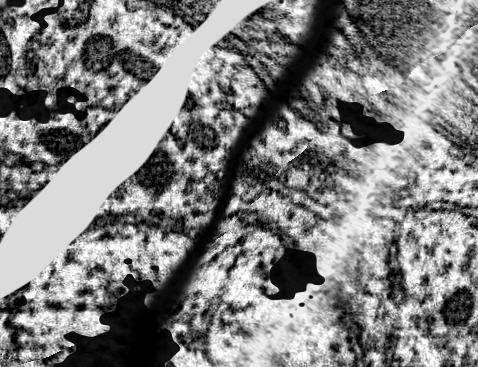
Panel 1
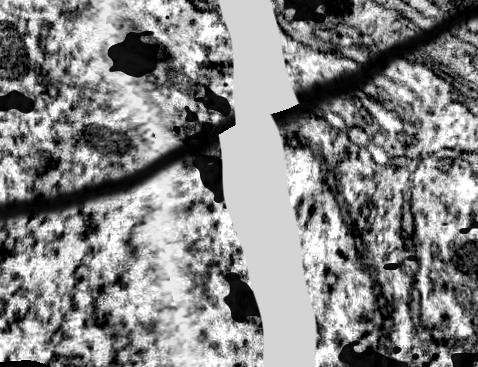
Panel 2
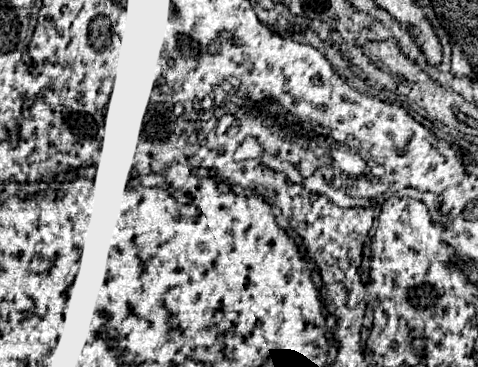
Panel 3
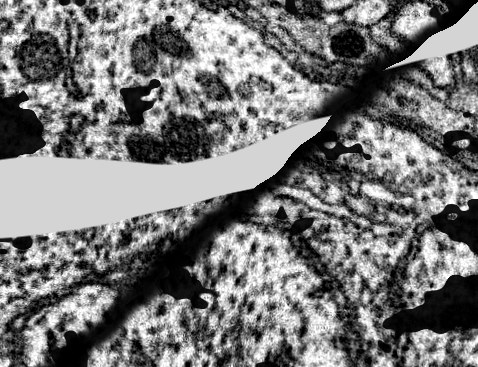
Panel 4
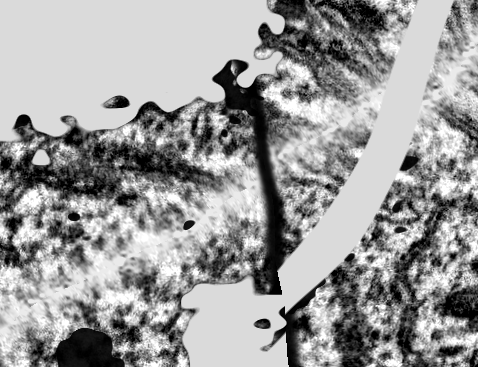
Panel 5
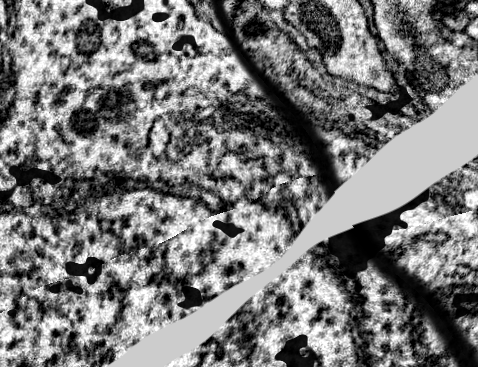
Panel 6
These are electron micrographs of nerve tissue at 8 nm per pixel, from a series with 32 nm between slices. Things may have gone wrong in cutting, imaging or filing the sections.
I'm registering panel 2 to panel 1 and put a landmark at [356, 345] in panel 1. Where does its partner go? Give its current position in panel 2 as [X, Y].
[386, 305]

